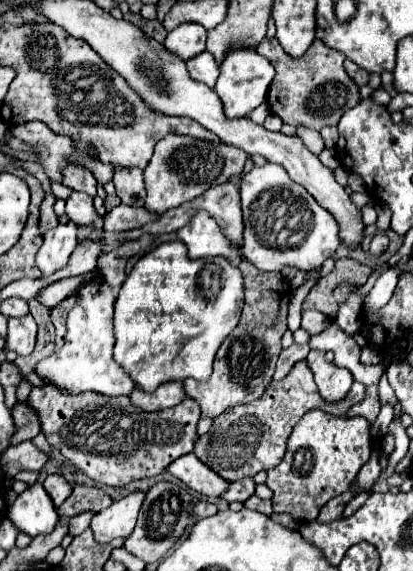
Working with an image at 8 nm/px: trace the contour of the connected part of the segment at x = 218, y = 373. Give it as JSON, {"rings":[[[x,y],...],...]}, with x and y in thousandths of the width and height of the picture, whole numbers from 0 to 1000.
{"rings":[[[581,454],[576,471],[591,482],[591,538],[581,566],[528,611],[513,660],[499,671],[479,671],[470,664],[446,667],[450,692],[475,699],[489,713],[489,727],[513,734],[542,723],[552,713],[625,699],[644,685],[659,667],[668,629],[683,615],[678,590],[692,580],[692,555],[683,552],[683,520],[692,503],[683,482],[625,475],[625,468],[615,468],[600,454]]]}

